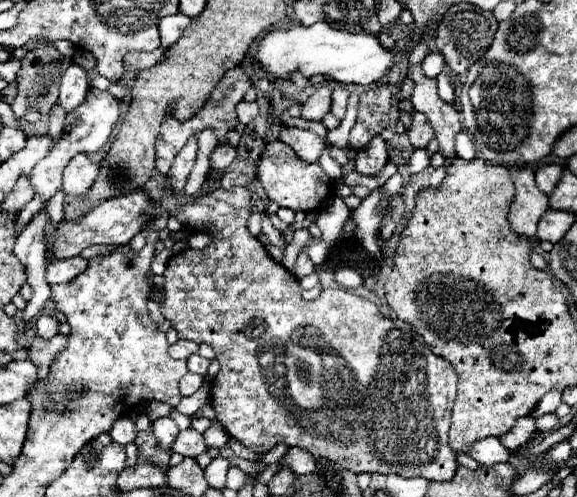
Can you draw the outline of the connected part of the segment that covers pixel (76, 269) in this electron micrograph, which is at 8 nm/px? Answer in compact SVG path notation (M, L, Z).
M74 256L74 258L68 258L68 260L50 262L48 268L46 268L46 282L48 282L48 284L70 282L70 280L74 280L74 276L78 276L84 268L86 268L86 260L80 258L80 256Z

